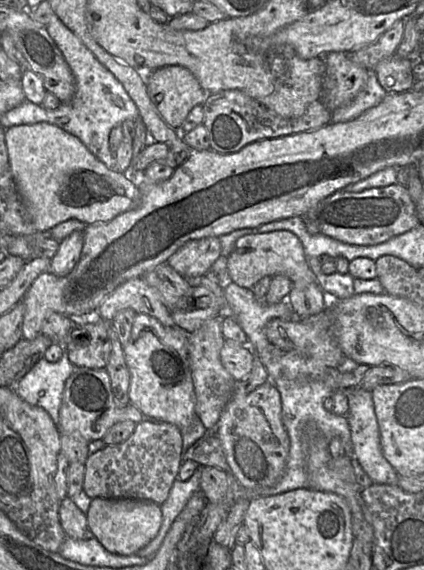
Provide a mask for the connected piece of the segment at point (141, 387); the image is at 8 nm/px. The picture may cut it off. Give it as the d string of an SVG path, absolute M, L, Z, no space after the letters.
M136 314L131 336L123 352L130 372L129 400L143 414L160 422L187 429L196 416L196 396L188 360L187 333L167 327L155 317Z

